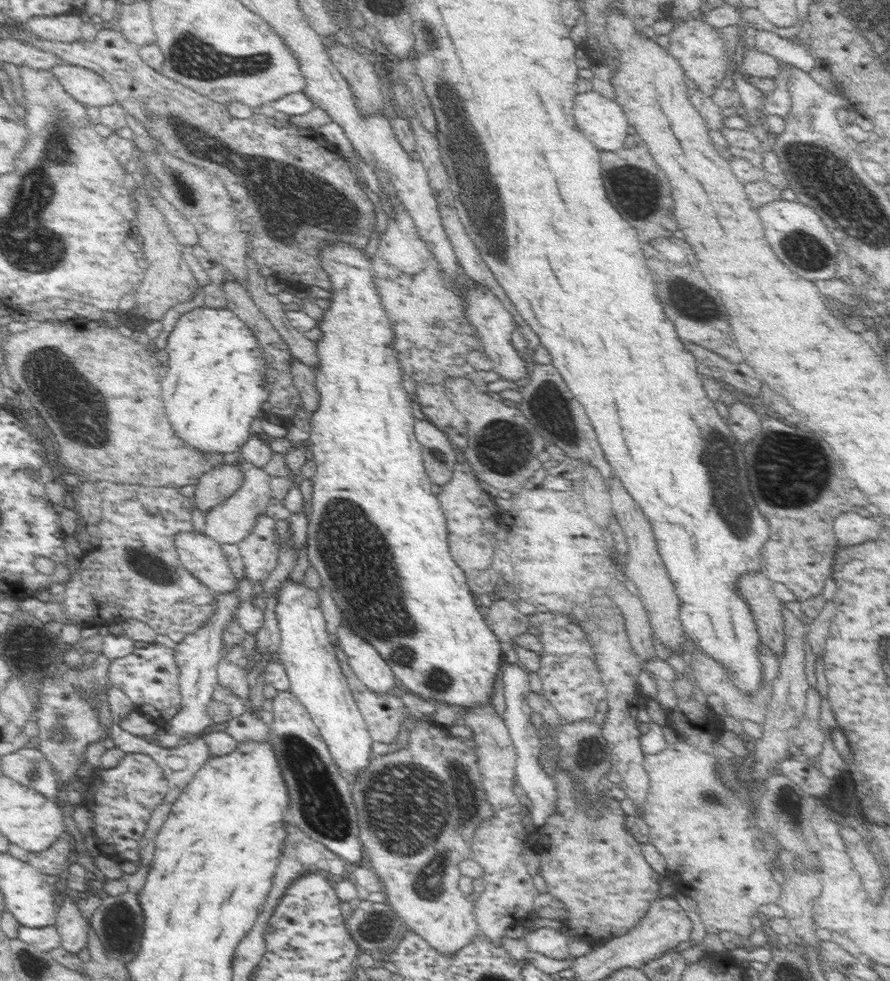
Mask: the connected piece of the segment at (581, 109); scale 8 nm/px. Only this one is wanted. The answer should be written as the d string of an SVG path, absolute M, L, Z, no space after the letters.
M598 92L578 94L574 118L578 129L598 150L618 150L624 146L628 120L614 100L608 100Z

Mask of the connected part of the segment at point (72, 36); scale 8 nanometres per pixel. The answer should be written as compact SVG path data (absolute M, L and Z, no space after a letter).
M39 15L30 18L25 26L46 41L56 40L56 42L66 43L76 41L76 38L82 39L80 16L48 18L48 16Z

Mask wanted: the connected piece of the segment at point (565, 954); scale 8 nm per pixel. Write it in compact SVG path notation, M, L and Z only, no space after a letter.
M541 927L524 935L529 951L554 960L566 961L571 958L571 950L567 942L568 937L560 930Z

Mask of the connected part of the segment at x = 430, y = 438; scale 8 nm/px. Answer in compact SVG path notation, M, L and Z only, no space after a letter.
M415 419L414 421L415 437L421 446L432 448L432 450L442 450L444 458L442 461L454 465L459 460L459 452L448 439L445 432L434 426L426 419Z

